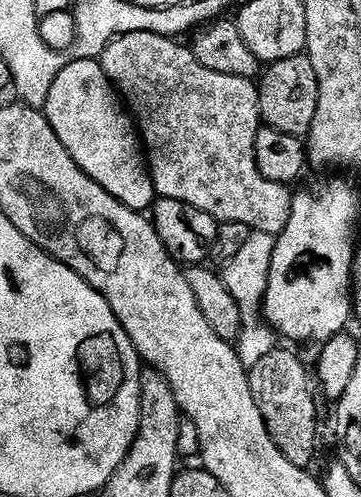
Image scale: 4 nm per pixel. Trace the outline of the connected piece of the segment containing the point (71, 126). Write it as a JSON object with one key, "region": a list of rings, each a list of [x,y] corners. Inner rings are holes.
{"region":[[[69,60],[68,65],[58,75],[58,79],[54,79],[42,112],[48,118],[50,127],[54,127],[62,147],[66,147],[74,163],[78,163],[78,167],[85,175],[94,179],[94,183],[102,186],[111,197],[121,201],[128,209],[151,210],[157,200],[156,188],[152,182],[152,174],[148,167],[145,150],[142,148],[140,134],[120,94],[112,86],[112,80],[106,75],[99,60]]]}

